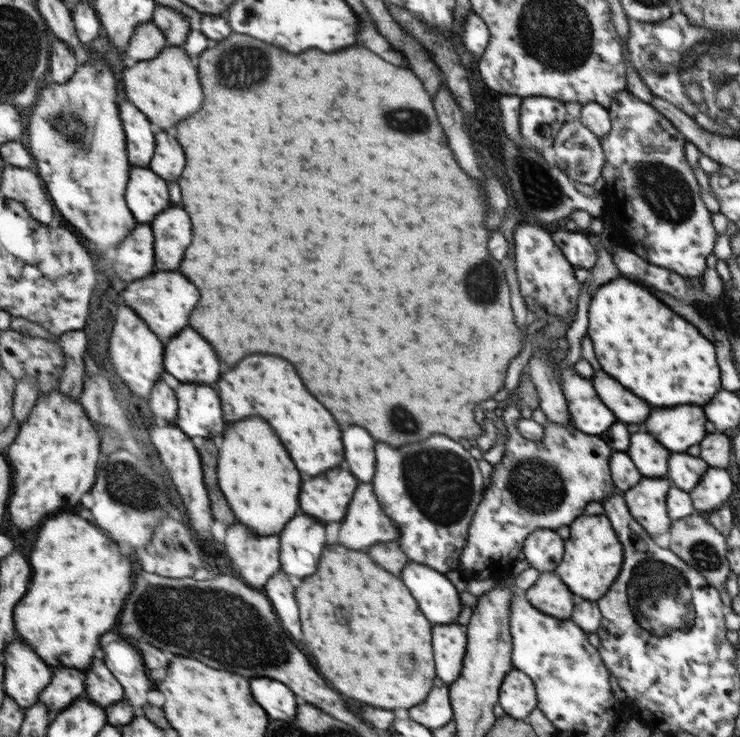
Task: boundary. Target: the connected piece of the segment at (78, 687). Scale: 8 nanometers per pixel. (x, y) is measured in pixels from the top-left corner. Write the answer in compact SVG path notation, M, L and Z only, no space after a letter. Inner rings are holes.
M58 668L53 682L42 693L41 701L50 707L53 716L61 715L79 698L86 696L86 682L76 668Z

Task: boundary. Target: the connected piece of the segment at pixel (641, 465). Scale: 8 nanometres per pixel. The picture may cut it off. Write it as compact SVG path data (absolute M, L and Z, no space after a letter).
M636 432L630 438L628 456L634 460L643 477L668 479L668 456L670 452L648 432Z

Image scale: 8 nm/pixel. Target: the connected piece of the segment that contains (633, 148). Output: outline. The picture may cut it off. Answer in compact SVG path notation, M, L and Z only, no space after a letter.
M628 90L620 92L607 110L611 129L600 139L605 156L601 174L620 200L620 234L630 233L642 244L632 250L652 265L699 277L706 270L706 256L712 254L716 230L684 156L685 136L652 104Z

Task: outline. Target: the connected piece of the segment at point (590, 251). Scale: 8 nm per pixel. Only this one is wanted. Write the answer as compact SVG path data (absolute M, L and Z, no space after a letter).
M563 226L552 228L554 242L578 269L591 270L598 260L594 246L581 231L569 232Z

